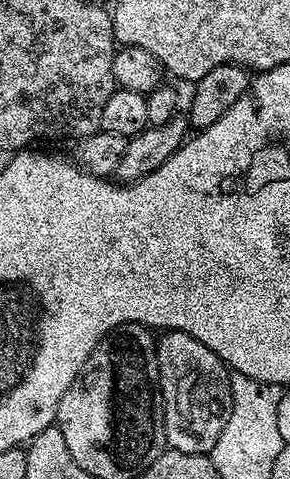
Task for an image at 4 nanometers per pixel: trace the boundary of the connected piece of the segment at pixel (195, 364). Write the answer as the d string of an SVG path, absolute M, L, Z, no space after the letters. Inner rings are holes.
M167 330L157 339L158 388L162 392L167 443L193 454L209 454L228 424L232 408L231 371L200 340L179 330Z

